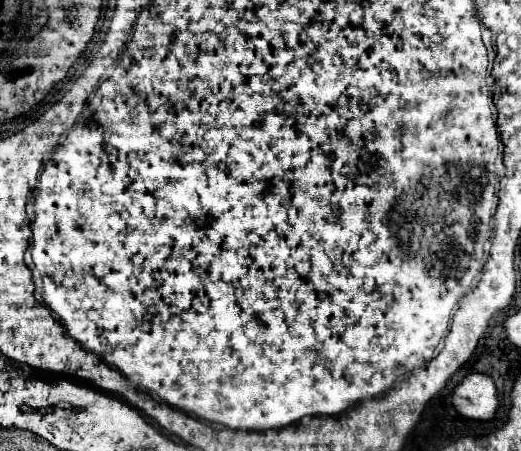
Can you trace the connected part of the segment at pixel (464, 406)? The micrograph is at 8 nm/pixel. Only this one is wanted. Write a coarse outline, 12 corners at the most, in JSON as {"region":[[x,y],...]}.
{"region":[[468,374],[452,394],[470,420],[494,420],[500,406],[494,380]]}

